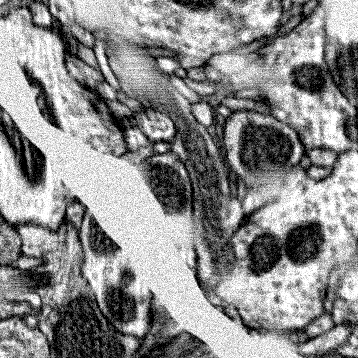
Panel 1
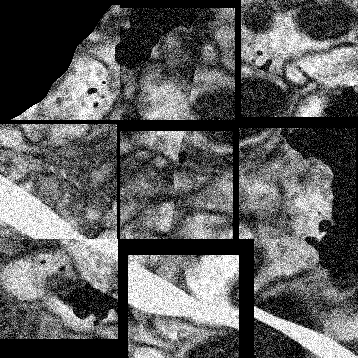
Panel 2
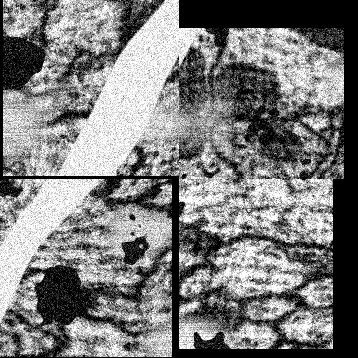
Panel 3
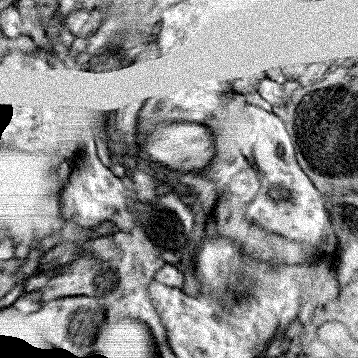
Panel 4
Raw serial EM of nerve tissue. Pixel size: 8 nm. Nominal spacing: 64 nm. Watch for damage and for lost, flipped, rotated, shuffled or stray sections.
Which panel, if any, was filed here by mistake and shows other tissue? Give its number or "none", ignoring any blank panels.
3

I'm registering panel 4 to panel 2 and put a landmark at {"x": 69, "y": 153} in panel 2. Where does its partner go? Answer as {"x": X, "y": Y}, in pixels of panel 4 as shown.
{"x": 67, "y": 62}

